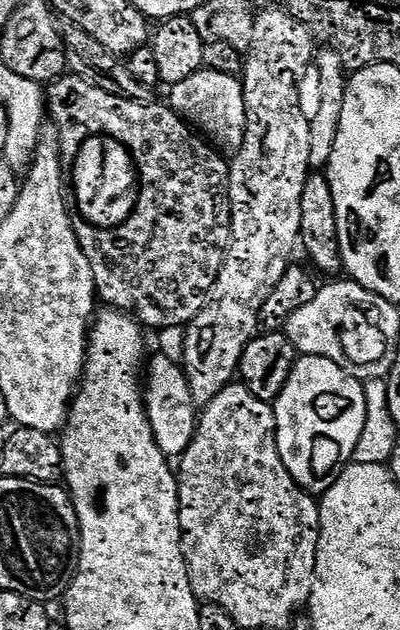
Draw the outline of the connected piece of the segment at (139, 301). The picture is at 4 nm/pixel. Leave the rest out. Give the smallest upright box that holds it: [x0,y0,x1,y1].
[72,103,232,329]

